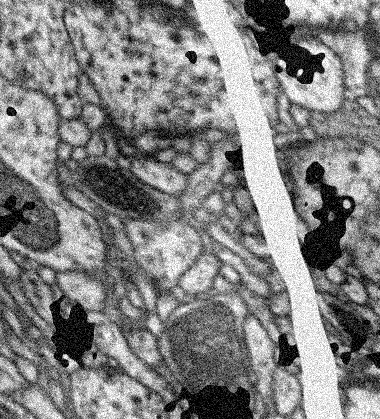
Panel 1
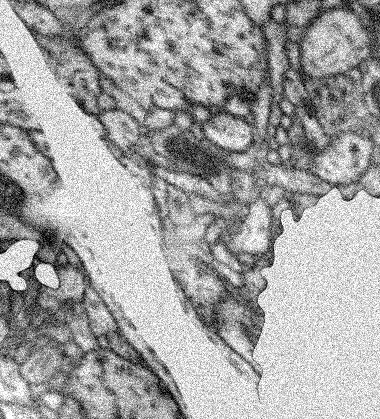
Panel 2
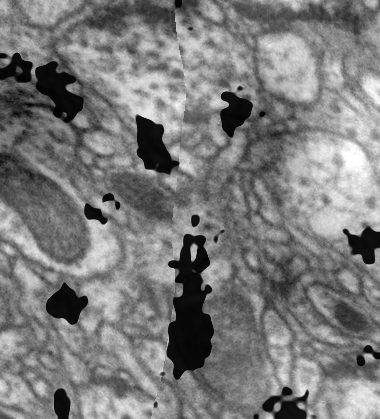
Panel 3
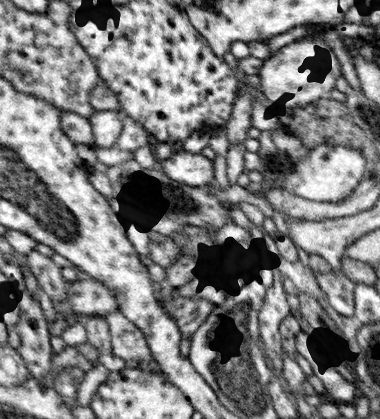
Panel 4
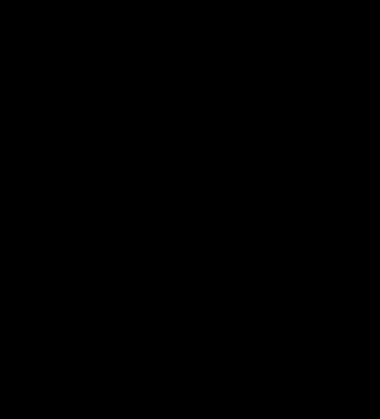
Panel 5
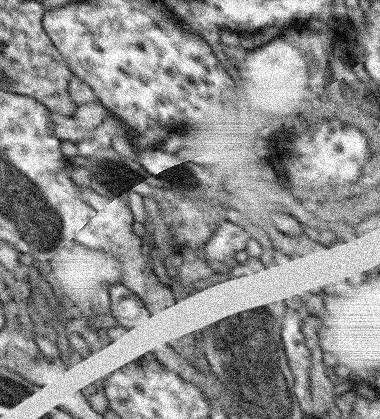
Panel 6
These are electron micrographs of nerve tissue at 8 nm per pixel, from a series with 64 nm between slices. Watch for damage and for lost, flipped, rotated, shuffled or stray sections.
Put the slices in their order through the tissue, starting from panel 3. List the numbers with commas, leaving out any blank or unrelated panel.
3, 1, 6, 4, 2

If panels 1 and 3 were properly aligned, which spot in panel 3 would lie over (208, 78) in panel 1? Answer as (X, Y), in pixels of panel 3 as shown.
(219, 65)

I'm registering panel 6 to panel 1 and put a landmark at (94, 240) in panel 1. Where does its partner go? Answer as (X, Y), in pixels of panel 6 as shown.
(124, 210)

